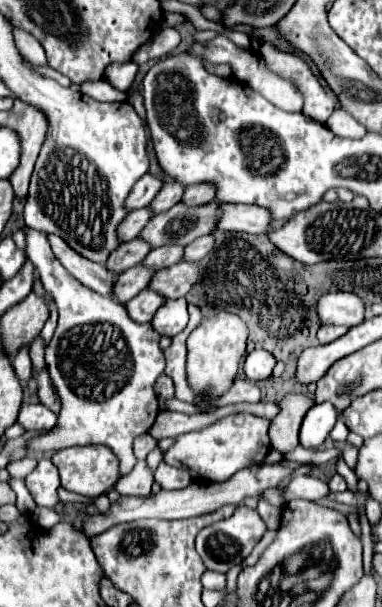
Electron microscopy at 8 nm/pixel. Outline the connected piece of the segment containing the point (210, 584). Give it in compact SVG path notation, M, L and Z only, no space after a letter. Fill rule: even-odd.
M208 570L208 572L202 576L202 584L204 584L204 588L208 588L208 590L226 590L226 574Z

